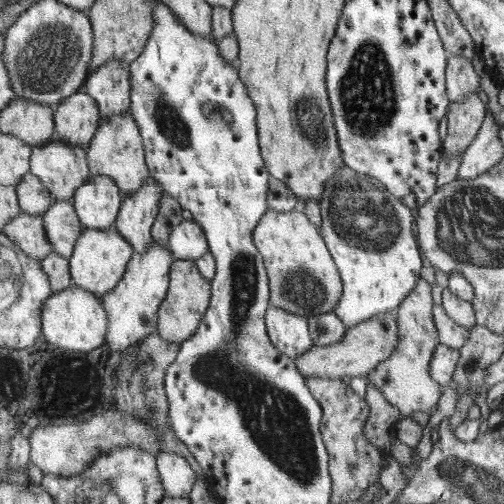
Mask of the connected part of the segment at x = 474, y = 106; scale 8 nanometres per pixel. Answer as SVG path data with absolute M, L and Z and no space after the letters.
M469 94L461 103L451 104L447 114L446 132L443 138L442 151L447 156L460 156L468 144L476 138L483 120L483 104L477 100L477 94Z

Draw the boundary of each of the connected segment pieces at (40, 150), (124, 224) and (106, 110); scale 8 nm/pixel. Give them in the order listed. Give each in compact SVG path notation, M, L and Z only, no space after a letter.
M55 138L45 145L32 147L31 173L36 174L41 182L52 192L55 201L73 200L77 189L90 180L87 148Z
M149 176L145 187L135 191L133 196L124 196L124 202L114 226L133 245L136 253L147 253L149 245L153 243L152 230L157 214L161 210L163 191L157 179Z
M113 59L88 76L84 91L97 100L103 118L132 108L132 72L129 68L127 61Z

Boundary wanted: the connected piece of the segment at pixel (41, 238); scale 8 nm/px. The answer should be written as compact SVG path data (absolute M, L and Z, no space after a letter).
M22 212L4 228L3 232L33 259L42 261L54 251L42 215Z

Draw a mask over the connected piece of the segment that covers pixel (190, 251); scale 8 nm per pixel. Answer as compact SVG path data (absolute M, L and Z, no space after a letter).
M193 218L184 220L171 231L169 244L171 244L175 260L195 261L210 251L208 236L205 235L204 228Z

